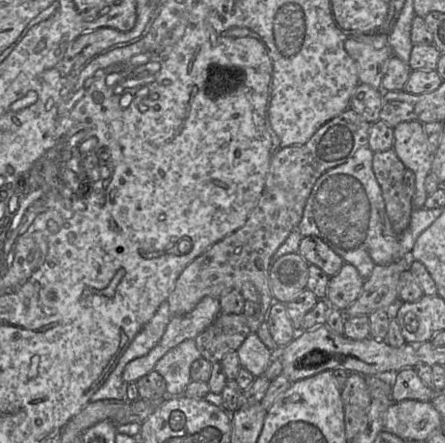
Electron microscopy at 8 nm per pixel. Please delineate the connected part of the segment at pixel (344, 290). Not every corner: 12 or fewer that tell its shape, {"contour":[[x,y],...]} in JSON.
{"contour":[[345,263],[330,277],[325,299],[344,311],[358,298],[364,282]]}

